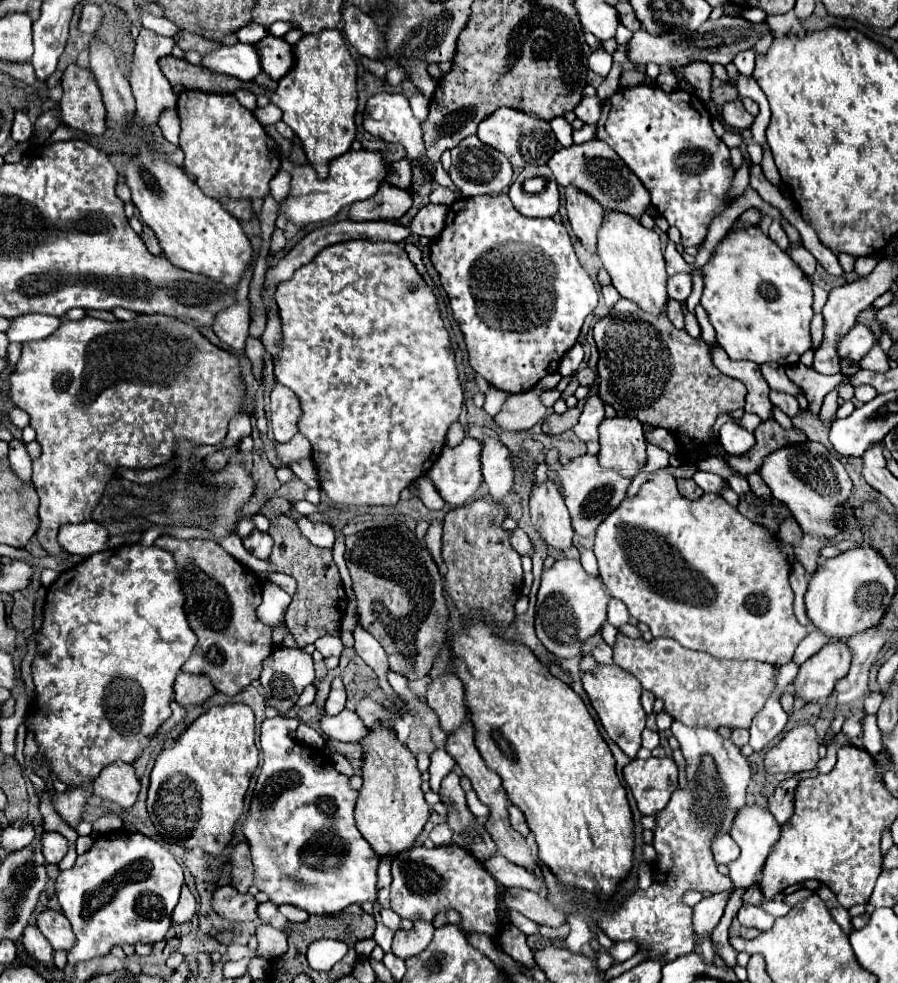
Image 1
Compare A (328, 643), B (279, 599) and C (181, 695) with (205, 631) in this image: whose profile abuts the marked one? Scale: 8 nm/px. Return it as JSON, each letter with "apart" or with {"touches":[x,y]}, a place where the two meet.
{"A":"apart","B":{"touches":[258,607]},"C":{"touches":[203,675]}}

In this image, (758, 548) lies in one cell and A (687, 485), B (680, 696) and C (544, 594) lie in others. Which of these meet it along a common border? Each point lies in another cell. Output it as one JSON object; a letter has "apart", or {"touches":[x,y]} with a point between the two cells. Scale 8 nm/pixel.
{"A":{"touches":[685,496]},"B":{"touches":[712,654]},"C":{"touches":[605,585]}}

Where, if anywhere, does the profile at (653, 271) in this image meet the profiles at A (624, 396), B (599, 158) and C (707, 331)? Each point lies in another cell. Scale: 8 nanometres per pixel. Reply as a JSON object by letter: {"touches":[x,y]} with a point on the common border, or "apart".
{"A":{"touches":[641,308]},"B":{"touches":[622,212]},"C":"apart"}

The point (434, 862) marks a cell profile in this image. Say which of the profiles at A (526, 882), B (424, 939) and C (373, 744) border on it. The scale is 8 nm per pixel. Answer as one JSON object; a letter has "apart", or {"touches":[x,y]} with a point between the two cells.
{"A":{"touches":[489,873]},"B":{"touches":[423,919]},"C":{"touches":[404,850]}}

